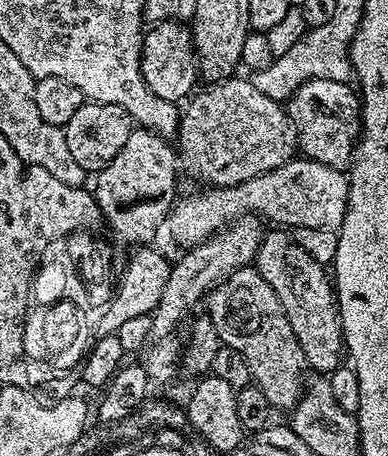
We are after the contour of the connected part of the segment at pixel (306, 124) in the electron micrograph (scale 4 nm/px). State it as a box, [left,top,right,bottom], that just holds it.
[286,79,362,171]

